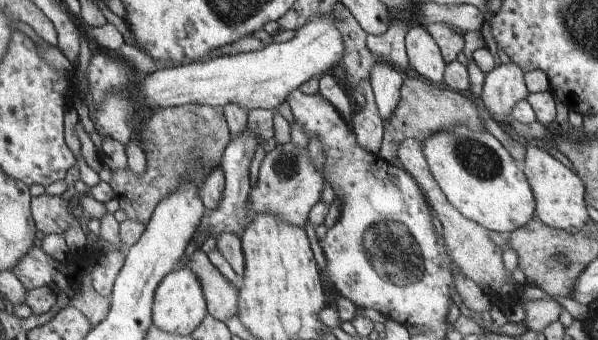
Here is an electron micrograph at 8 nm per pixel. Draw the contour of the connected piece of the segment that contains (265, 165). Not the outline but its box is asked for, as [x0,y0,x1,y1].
[250,142,323,226]

